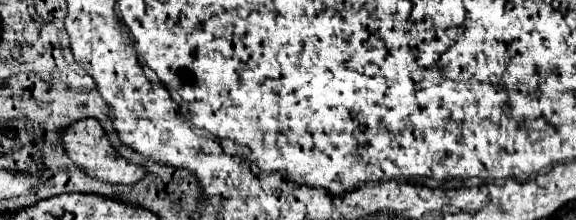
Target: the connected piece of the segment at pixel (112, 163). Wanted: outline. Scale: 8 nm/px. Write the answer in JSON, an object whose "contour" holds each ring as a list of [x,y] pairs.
{"contour":[[[84,118],[72,126],[66,128],[66,132],[62,134],[64,140],[64,148],[68,152],[68,156],[82,168],[86,168],[88,174],[94,174],[94,178],[110,182],[110,184],[134,184],[138,180],[142,180],[146,176],[146,170],[138,164],[130,164],[124,158],[120,158],[116,154],[116,150],[112,148],[106,130],[102,128],[98,118]]]}

